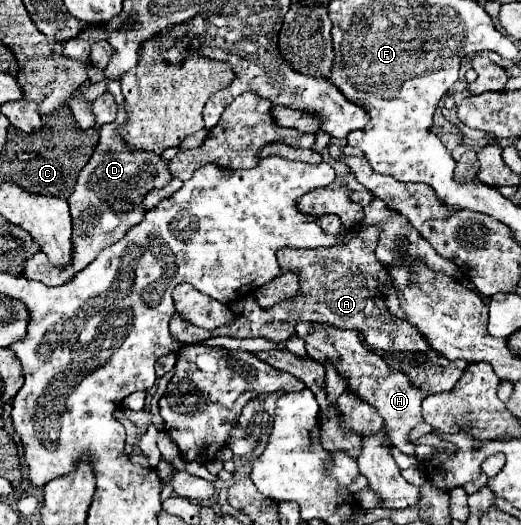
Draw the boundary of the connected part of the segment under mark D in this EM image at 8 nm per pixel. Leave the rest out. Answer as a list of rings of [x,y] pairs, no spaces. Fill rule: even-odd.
[[[112,78],[106,80],[106,86],[116,104],[118,104],[118,118],[112,124],[104,124],[98,128],[100,132],[100,142],[90,158],[90,162],[80,170],[76,188],[72,196],[68,198],[70,204],[70,214],[72,214],[72,228],[74,228],[74,262],[68,270],[56,270],[52,262],[46,258],[44,252],[38,252],[34,258],[30,258],[24,264],[24,274],[32,280],[40,280],[46,286],[62,286],[68,282],[74,274],[78,274],[82,268],[86,268],[106,246],[114,244],[120,240],[132,226],[140,224],[144,220],[144,196],[154,190],[154,188],[164,188],[170,180],[172,174],[168,170],[168,162],[154,152],[146,150],[132,150],[124,138],[120,136],[120,130],[126,126],[126,102],[124,94],[120,90],[120,80]]]

